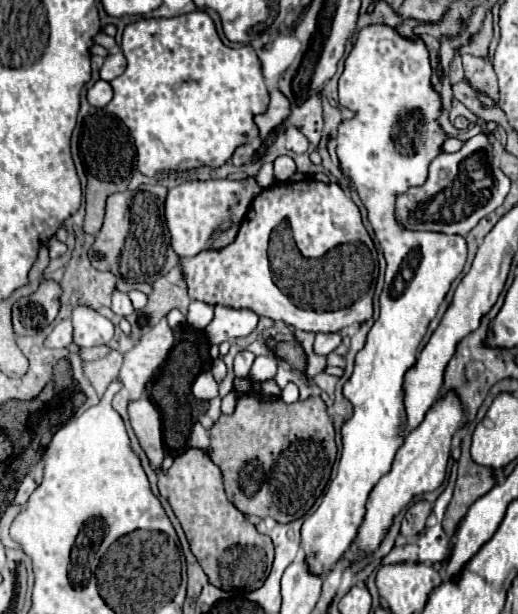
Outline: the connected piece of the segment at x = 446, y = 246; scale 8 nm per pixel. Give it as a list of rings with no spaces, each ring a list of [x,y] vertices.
[[[367,26],[359,32],[353,50],[345,60],[345,70],[339,78],[339,102],[355,112],[351,120],[343,120],[337,128],[337,158],[341,170],[347,178],[353,180],[353,186],[367,208],[369,222],[375,230],[375,236],[381,244],[383,256],[387,260],[385,286],[379,296],[379,320],[375,320],[365,348],[355,356],[355,368],[351,378],[343,386],[343,396],[353,404],[353,416],[347,418],[341,426],[343,450],[339,460],[339,470],[335,480],[331,480],[327,494],[323,496],[321,506],[305,520],[301,528],[303,548],[307,552],[307,562],[313,574],[329,572],[335,562],[347,552],[357,530],[365,518],[365,504],[375,488],[375,484],[391,470],[395,452],[403,444],[405,430],[405,374],[409,368],[417,364],[417,348],[427,334],[429,322],[435,318],[441,302],[445,300],[453,280],[463,272],[467,260],[467,244],[461,236],[449,234],[433,234],[433,232],[409,232],[397,226],[393,218],[395,196],[409,190],[411,186],[421,186],[427,178],[427,168],[431,160],[441,152],[441,144],[445,142],[445,132],[437,124],[437,116],[441,112],[439,94],[431,86],[431,64],[429,52],[425,44],[417,38],[415,42],[399,36],[391,26]]]

